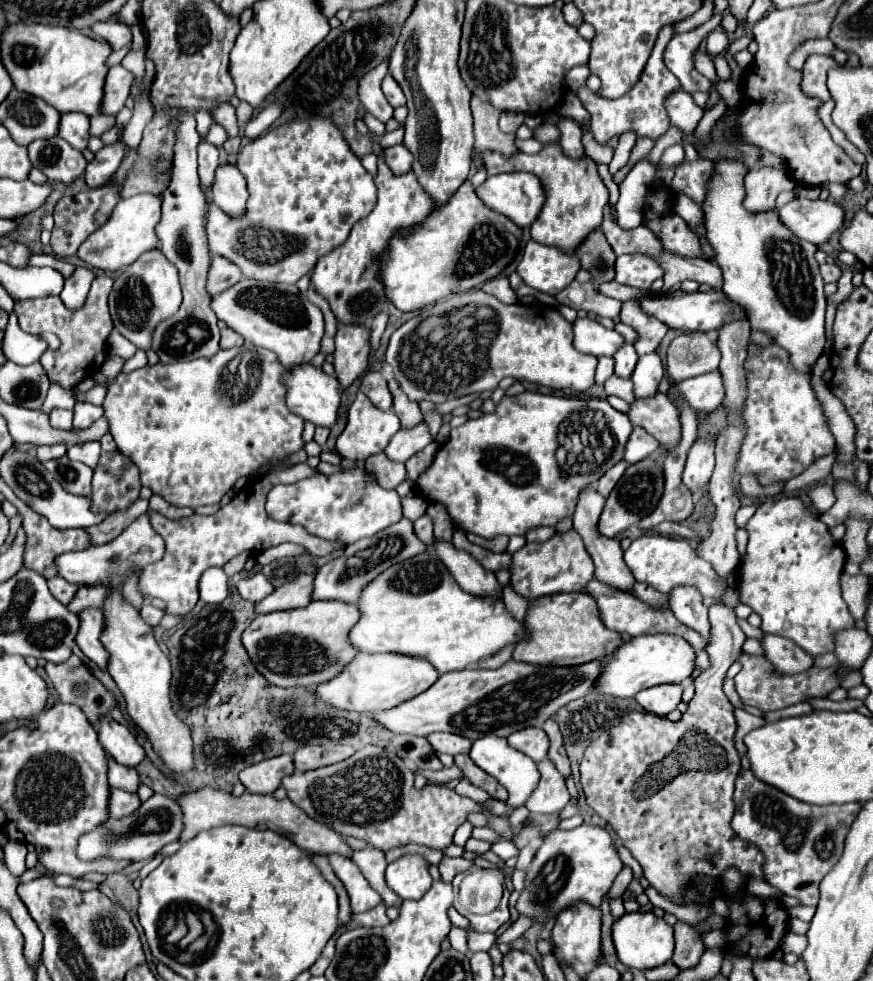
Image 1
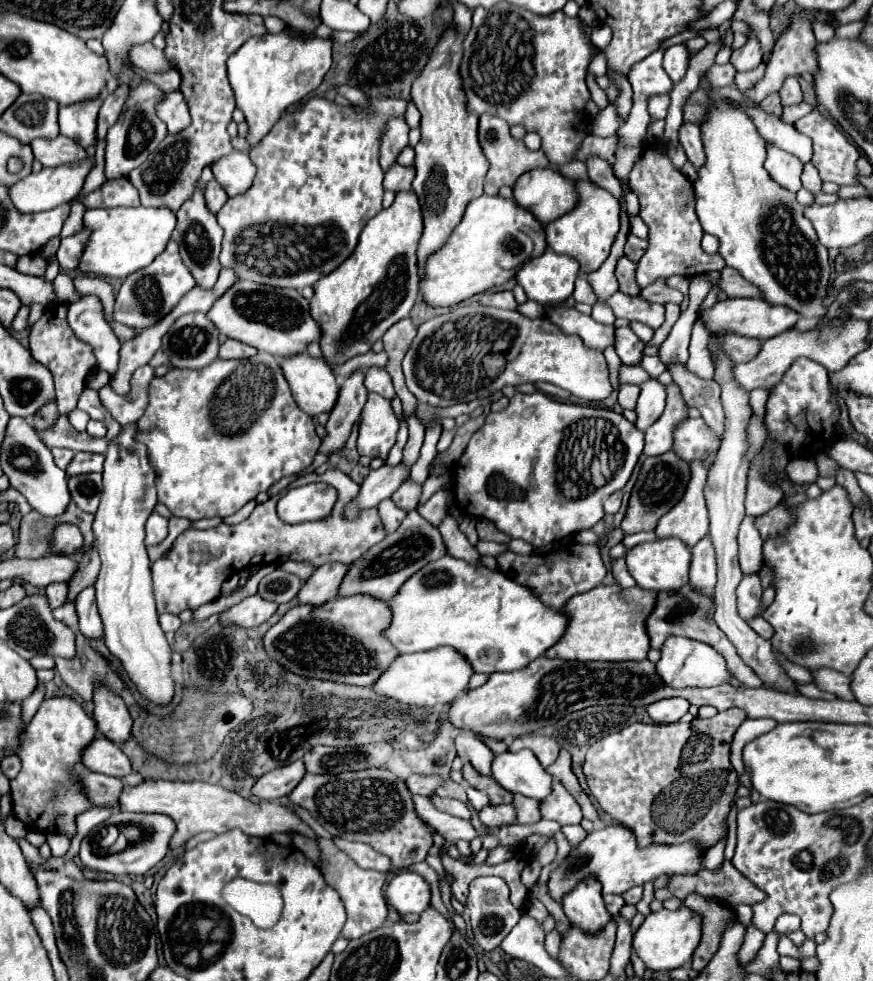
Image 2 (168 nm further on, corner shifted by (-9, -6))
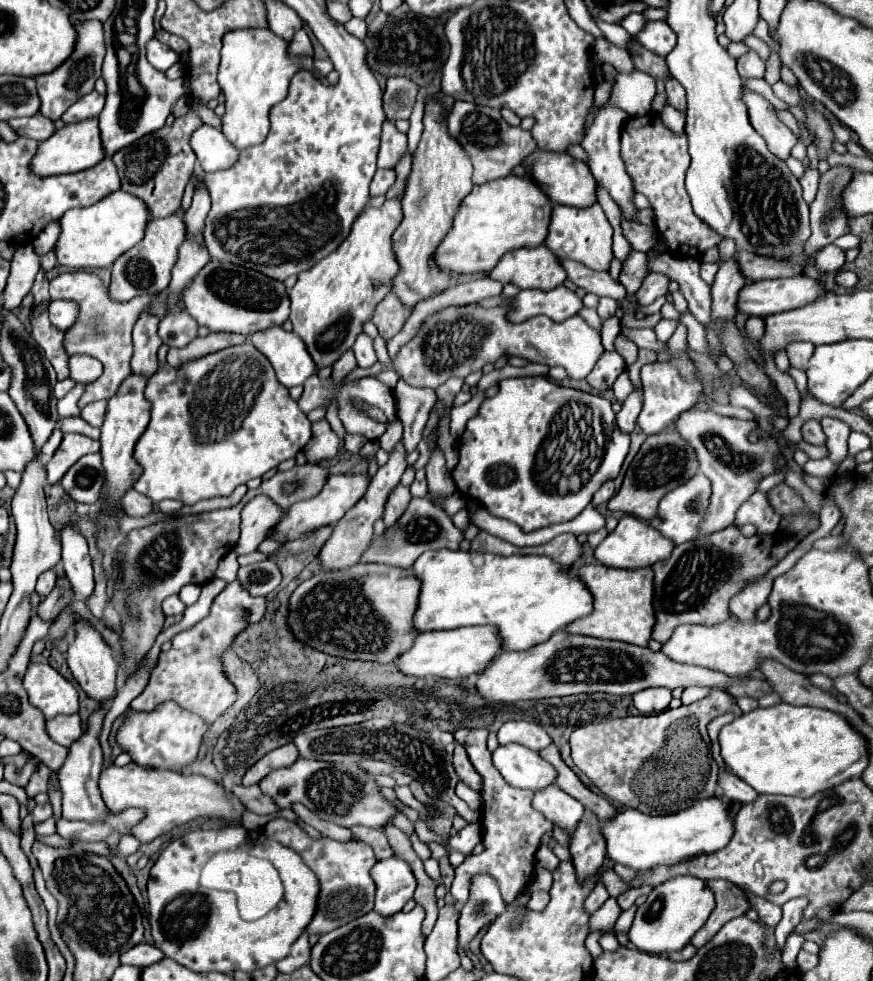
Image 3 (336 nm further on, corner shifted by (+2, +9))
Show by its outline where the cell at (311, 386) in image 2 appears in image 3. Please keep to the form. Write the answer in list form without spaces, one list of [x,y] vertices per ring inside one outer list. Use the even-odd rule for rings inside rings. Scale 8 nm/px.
[[[281,326],[267,328],[265,332],[255,332],[249,336],[249,340],[261,354],[269,358],[279,382],[287,388],[303,384],[317,370],[303,340],[293,332],[283,330]]]

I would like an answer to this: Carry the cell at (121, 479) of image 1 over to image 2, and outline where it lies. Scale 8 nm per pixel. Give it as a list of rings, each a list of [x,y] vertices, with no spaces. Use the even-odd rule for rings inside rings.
[[[136,425],[108,443],[102,501],[94,517],[94,537],[102,557],[100,577],[96,581],[96,601],[104,623],[104,641],[110,653],[122,663],[122,669],[136,685],[138,693],[154,705],[170,705],[174,699],[174,679],[170,667],[170,645],[164,631],[158,627],[154,607],[150,561],[144,545],[144,523],[156,505],[154,471],[146,457],[146,447],[134,441]]]

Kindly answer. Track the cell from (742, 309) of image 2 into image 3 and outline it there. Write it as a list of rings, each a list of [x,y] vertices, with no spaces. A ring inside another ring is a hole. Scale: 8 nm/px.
[[[805,274],[795,278],[775,278],[775,280],[759,280],[747,282],[741,292],[737,306],[739,310],[751,316],[771,316],[787,310],[795,310],[819,298],[825,292],[825,286],[809,278]]]

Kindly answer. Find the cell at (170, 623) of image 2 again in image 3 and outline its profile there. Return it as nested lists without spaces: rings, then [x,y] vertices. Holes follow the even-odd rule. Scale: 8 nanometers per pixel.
[[[169,596],[169,598],[163,602],[163,612],[165,612],[165,616],[183,614],[185,608],[187,608],[187,606],[179,600],[179,596]]]

